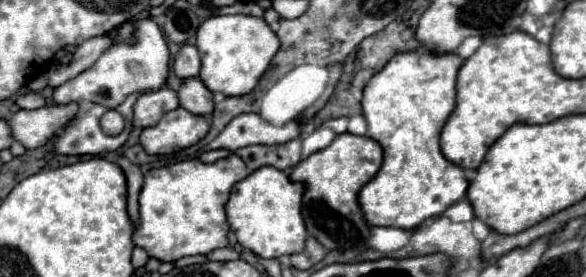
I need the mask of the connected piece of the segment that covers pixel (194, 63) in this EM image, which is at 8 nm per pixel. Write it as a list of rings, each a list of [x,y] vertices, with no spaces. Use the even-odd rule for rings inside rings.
[[[183,44],[181,50],[175,54],[173,72],[175,72],[181,80],[185,80],[185,78],[199,76],[199,70],[201,70],[201,58],[199,58],[197,48],[191,46],[191,44]]]

